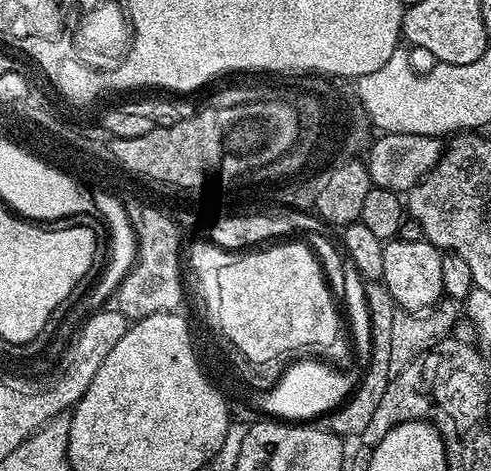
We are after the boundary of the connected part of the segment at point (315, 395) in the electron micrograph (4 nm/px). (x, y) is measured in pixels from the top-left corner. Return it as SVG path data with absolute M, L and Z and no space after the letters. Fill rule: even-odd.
M305 357L300 361L302 363L289 363L278 383L260 396L260 410L269 414L266 416L277 421L313 421L340 407L350 398L355 379L345 375L349 373L312 357Z

